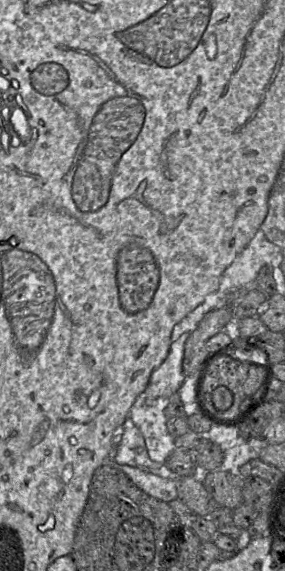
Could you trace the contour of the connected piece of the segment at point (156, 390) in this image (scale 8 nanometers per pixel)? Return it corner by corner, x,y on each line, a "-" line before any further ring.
183,333
171,343
166,359
152,372
141,400
165,402
177,394
185,380
182,363
188,336
189,333

